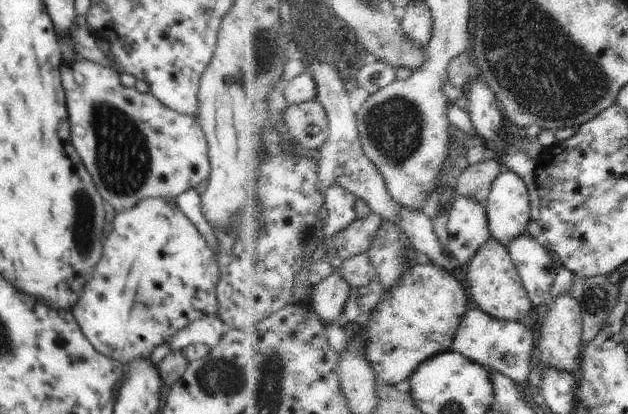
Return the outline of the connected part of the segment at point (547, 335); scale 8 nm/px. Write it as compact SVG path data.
M572 292L561 294L558 298L550 301L550 312L545 321L540 324L539 331L542 334L539 346L542 352L542 364L561 371L579 374L585 352L583 339L585 316L582 304Z

